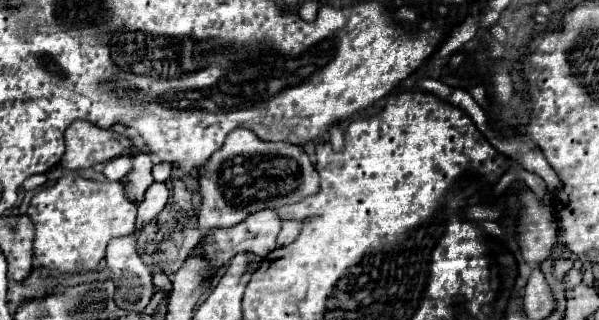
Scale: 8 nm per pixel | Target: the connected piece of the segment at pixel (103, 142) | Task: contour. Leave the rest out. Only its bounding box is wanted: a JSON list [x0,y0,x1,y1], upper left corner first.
[60,121,126,169]

